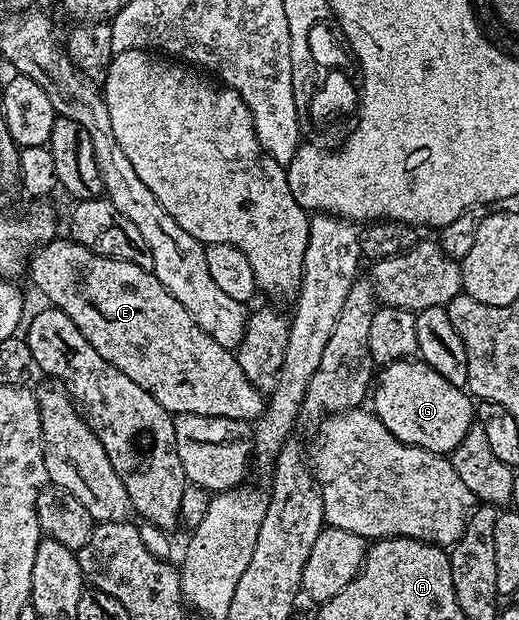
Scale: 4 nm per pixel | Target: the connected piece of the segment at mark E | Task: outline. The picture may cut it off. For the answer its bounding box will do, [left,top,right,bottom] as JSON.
[31,238,265,422]

